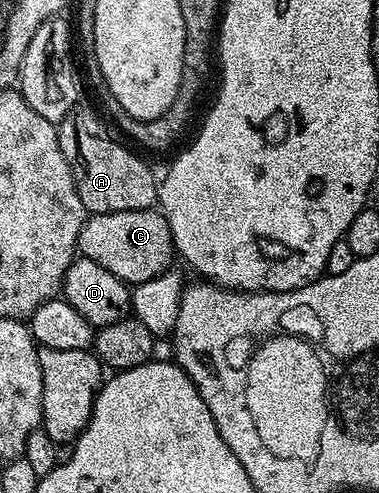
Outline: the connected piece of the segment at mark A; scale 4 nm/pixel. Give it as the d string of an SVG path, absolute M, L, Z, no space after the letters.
M78 104L57 126L59 148L63 148L63 156L73 173L75 188L79 192L79 200L83 200L83 208L89 214L103 212L127 212L128 210L147 210L156 207L159 202L159 182L149 171L149 166L137 154L132 154L124 141L116 142L108 138L109 130L101 123L101 118L89 106Z

